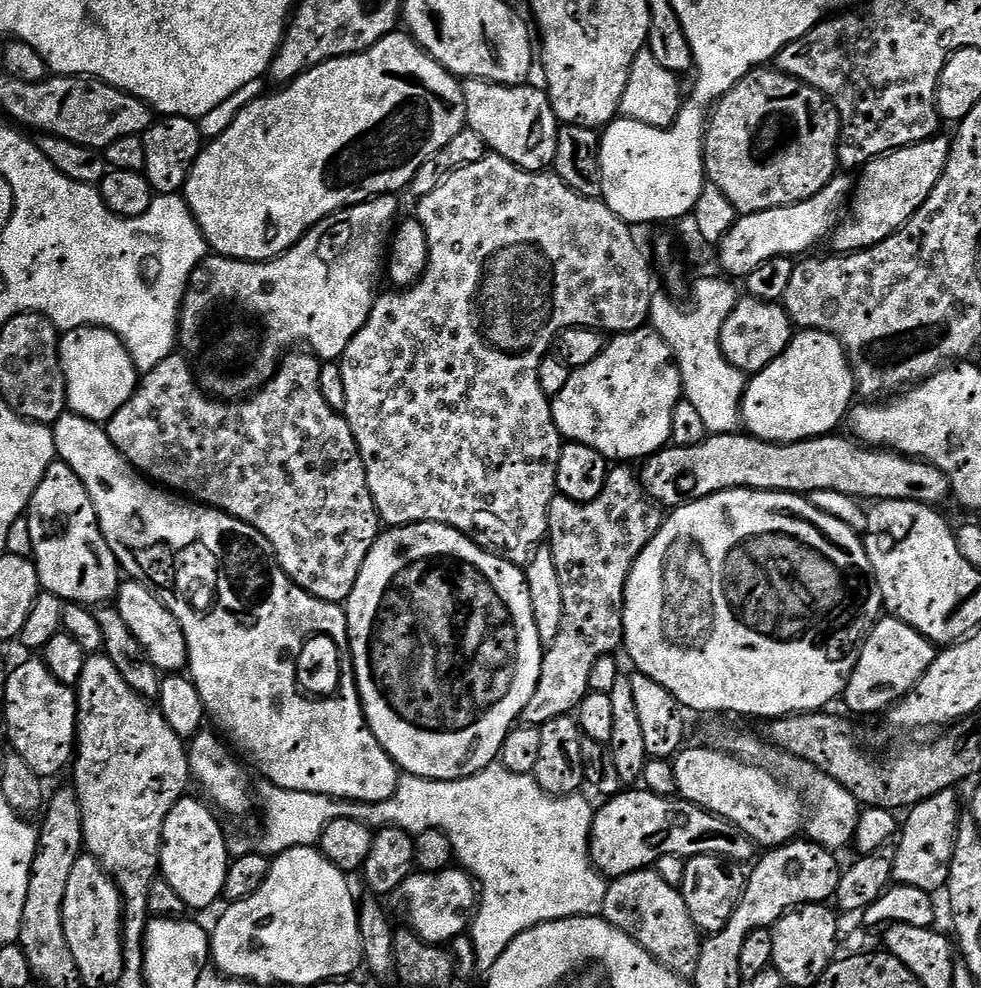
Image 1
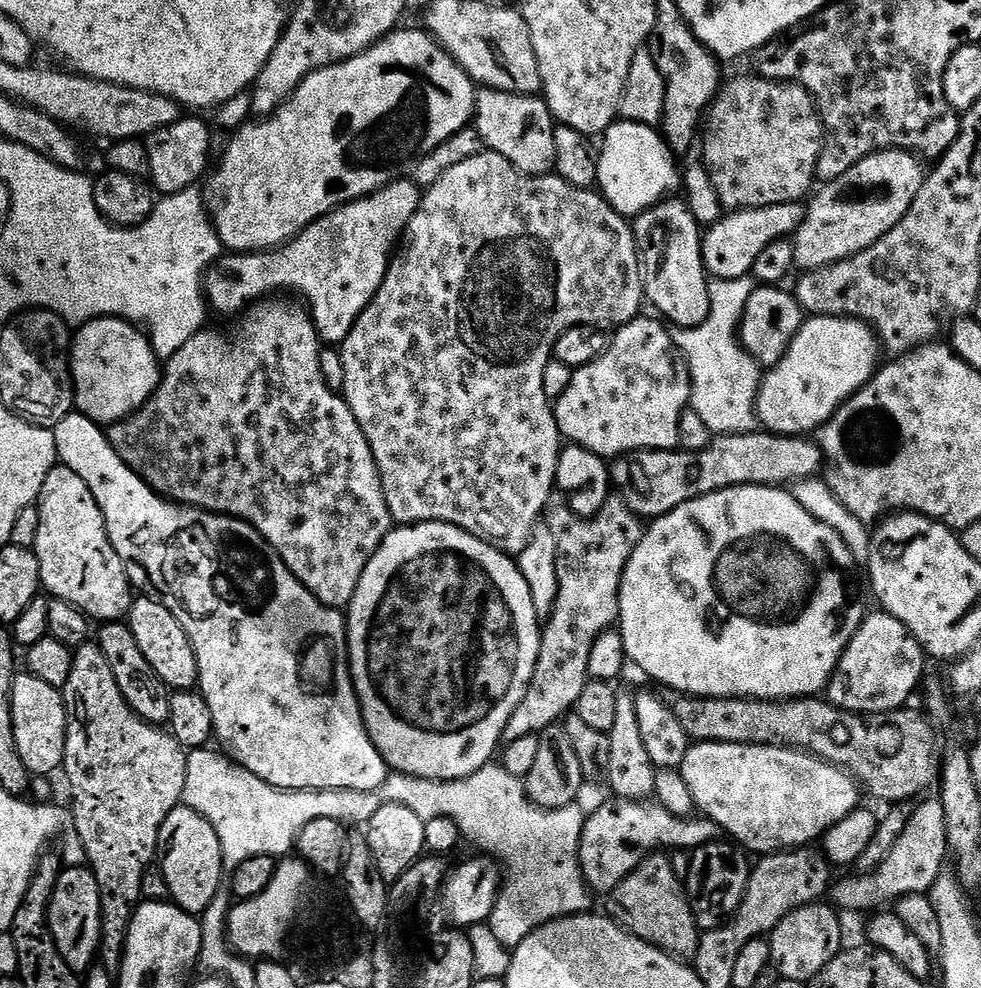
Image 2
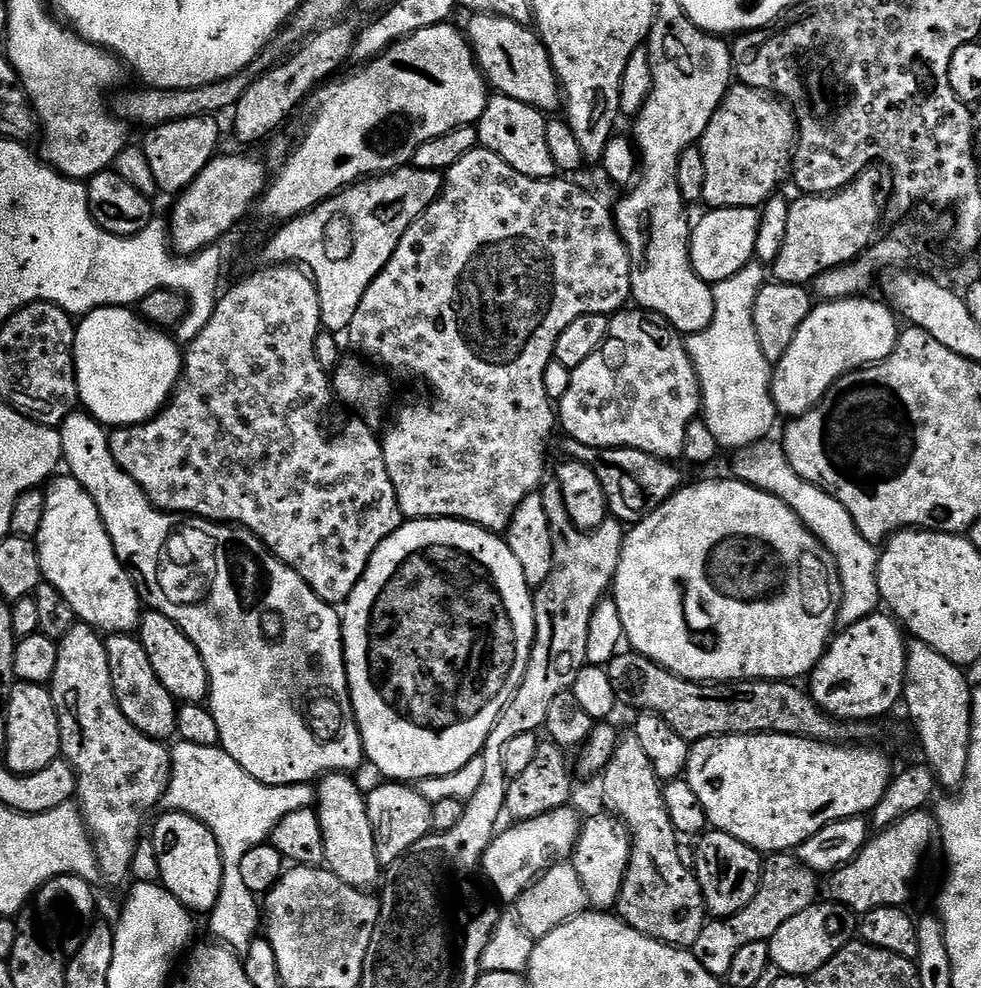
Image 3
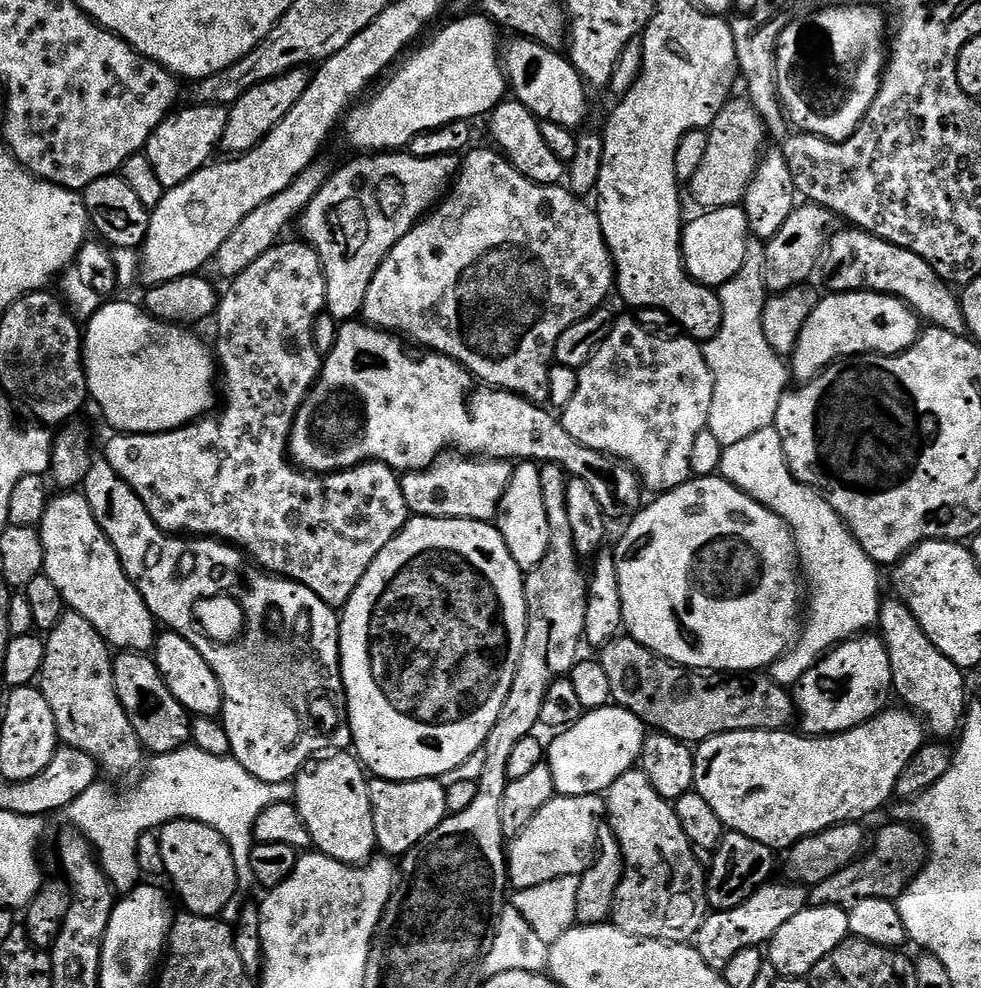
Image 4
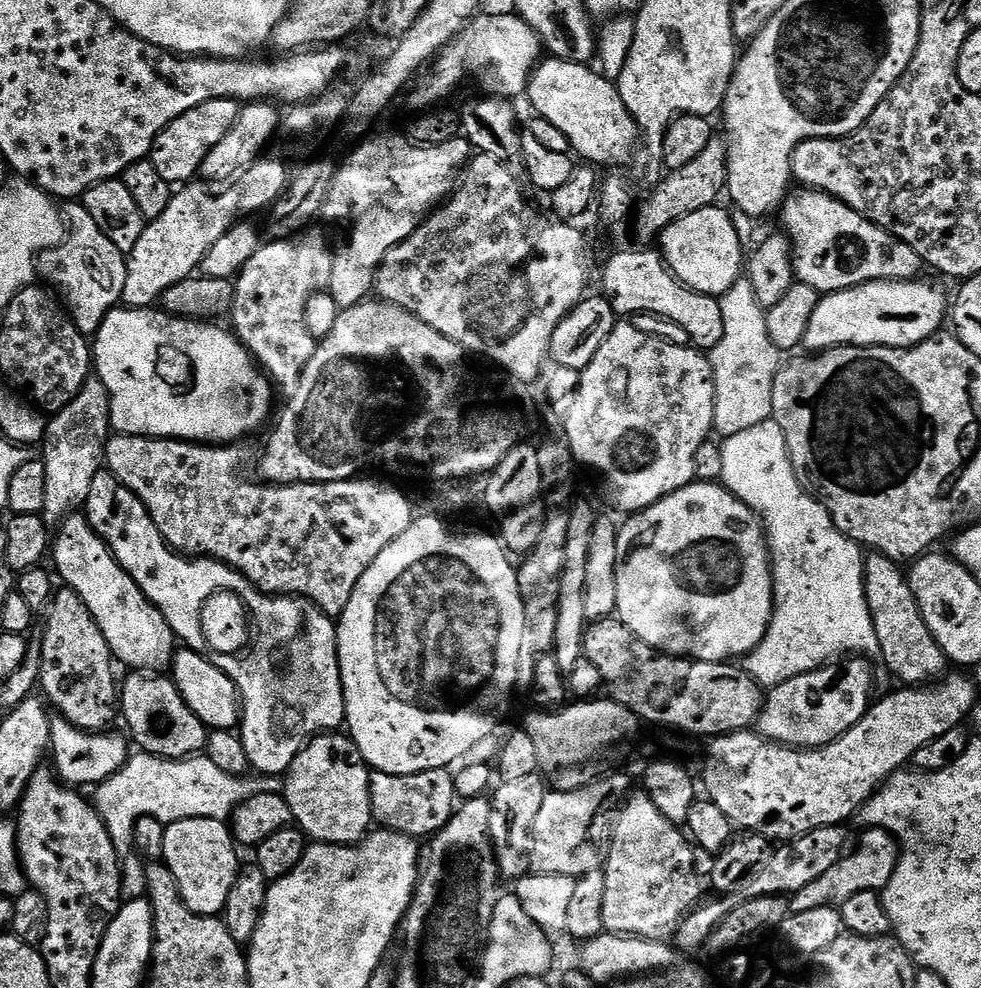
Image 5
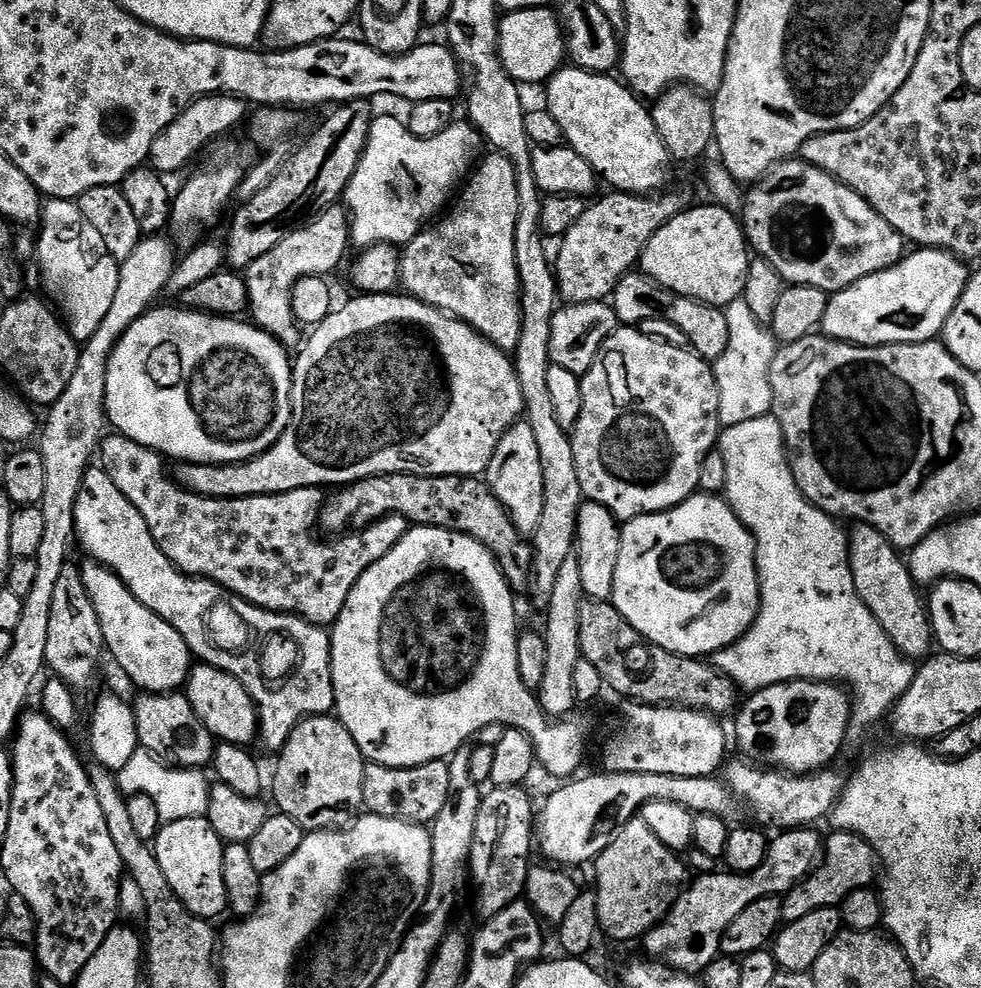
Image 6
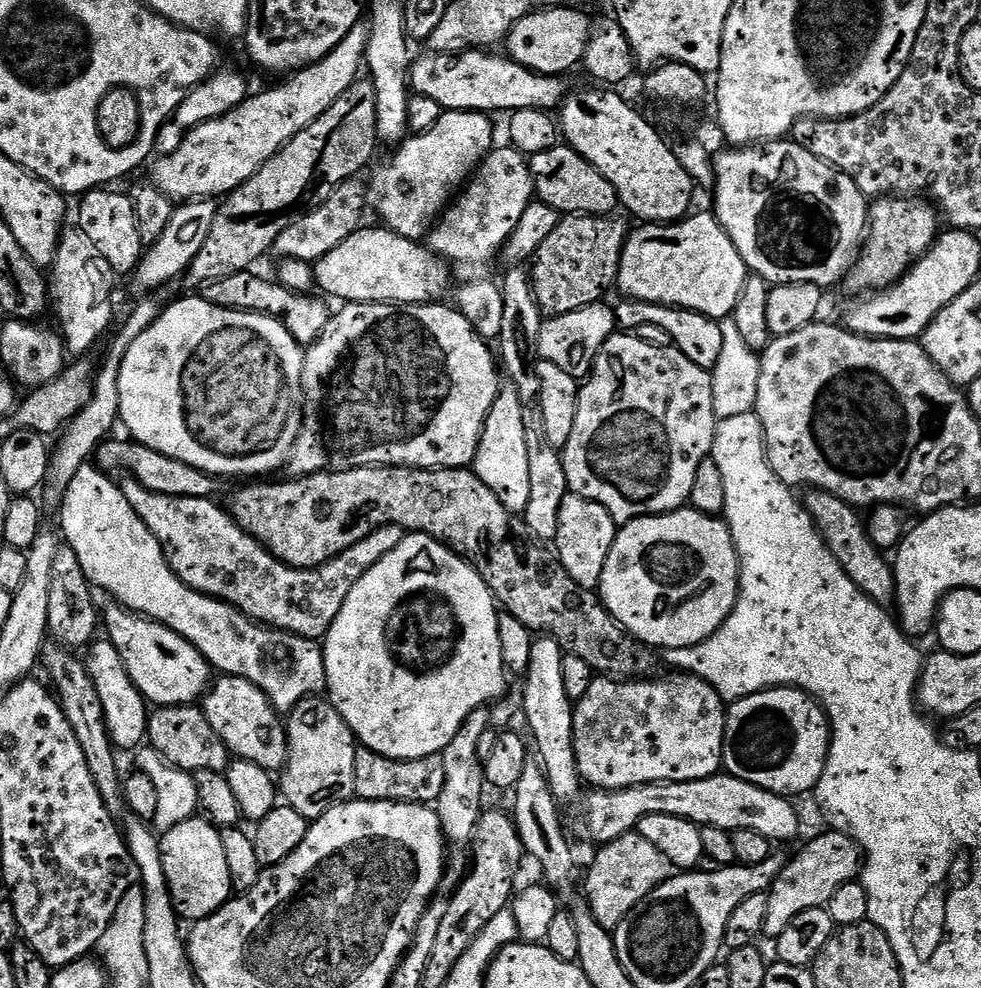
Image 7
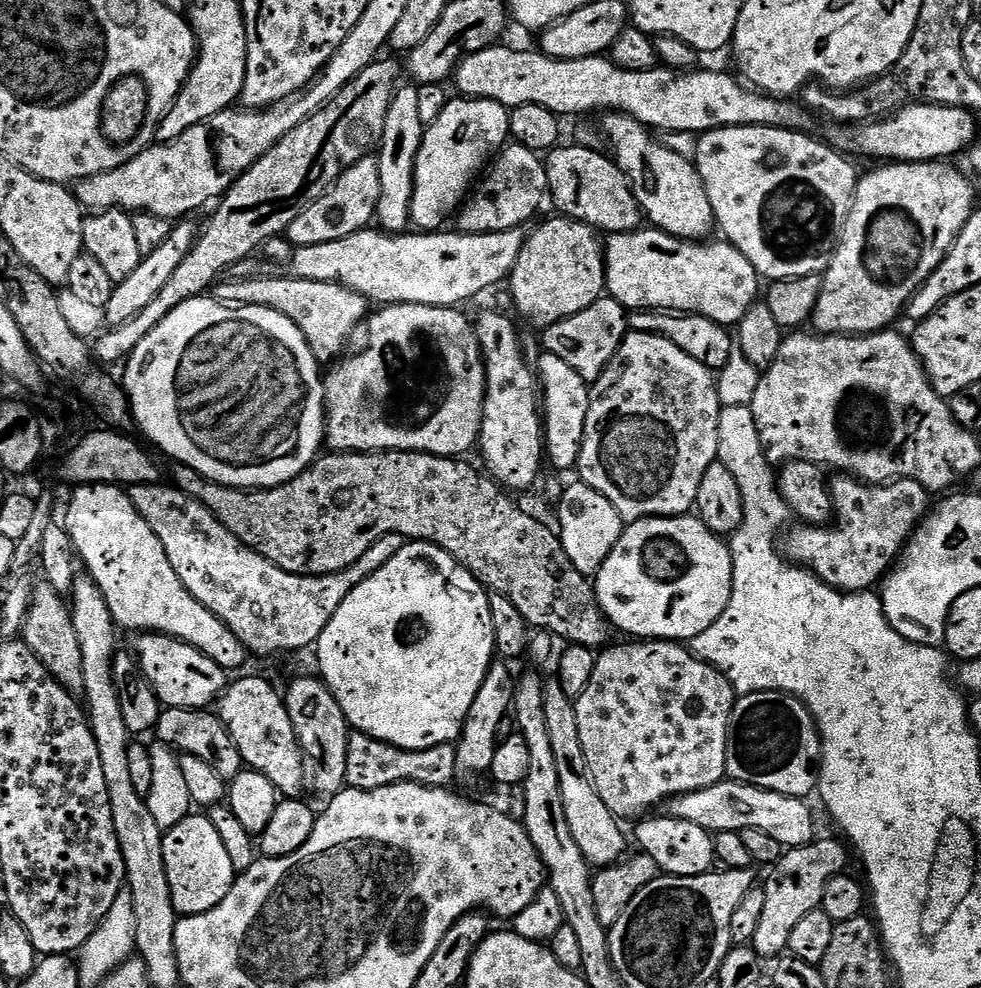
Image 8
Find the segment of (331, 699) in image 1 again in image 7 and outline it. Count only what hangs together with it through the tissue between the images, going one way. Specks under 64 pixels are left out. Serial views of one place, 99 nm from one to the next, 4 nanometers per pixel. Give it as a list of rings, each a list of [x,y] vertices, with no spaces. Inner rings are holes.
[[[91,463],[83,464],[78,474],[74,474],[73,481],[68,483],[58,515],[58,528],[62,533],[63,543],[72,548],[74,554],[78,554],[78,562],[82,562],[82,570],[93,589],[100,591],[101,588],[102,591],[109,592],[119,607],[127,608],[129,612],[146,616],[150,620],[157,620],[182,638],[186,638],[207,658],[209,665],[217,673],[241,676],[254,682],[254,686],[258,686],[267,694],[277,712],[291,712],[294,706],[298,706],[298,702],[308,696],[317,695],[325,687],[324,650],[317,641],[307,640],[304,636],[296,636],[292,632],[261,626],[248,616],[243,616],[237,608],[224,600],[216,600],[213,596],[196,592],[186,586],[186,582],[179,580],[168,565],[158,538],[154,538],[154,534],[150,534],[138,514],[134,514],[134,506],[126,502],[126,494],[122,494],[119,483],[109,473],[101,472],[99,467]]]

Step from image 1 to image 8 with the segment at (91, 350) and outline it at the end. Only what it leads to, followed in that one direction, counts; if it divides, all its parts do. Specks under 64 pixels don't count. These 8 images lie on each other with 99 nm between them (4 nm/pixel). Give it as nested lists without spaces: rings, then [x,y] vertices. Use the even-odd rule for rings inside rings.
[[[211,295],[196,296],[193,300],[182,302],[142,342],[135,348],[126,361],[128,369],[122,376],[122,384],[128,394],[128,402],[132,410],[135,427],[140,427],[162,451],[178,464],[185,464],[198,474],[210,478],[219,484],[228,484],[232,488],[277,488],[294,479],[298,474],[305,472],[313,460],[321,455],[322,445],[325,443],[324,435],[324,381],[322,379],[321,365],[310,350],[302,330],[290,322],[278,310],[273,308],[259,308],[258,306],[229,306],[213,300]]]

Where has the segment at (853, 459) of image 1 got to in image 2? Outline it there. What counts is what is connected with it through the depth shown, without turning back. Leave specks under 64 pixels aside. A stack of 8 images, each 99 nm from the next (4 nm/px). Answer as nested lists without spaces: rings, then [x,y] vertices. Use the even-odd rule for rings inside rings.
[[[757,430],[754,432],[738,432],[720,434],[713,439],[711,446],[701,452],[686,452],[653,448],[642,452],[626,452],[615,457],[610,464],[610,475],[613,489],[619,499],[634,510],[641,518],[655,518],[670,514],[678,506],[690,502],[699,496],[714,494],[718,490],[740,488],[743,484],[763,484],[765,486],[788,486],[797,480],[813,479],[821,471],[823,456],[819,443],[815,439],[804,436],[777,436],[775,432]]]

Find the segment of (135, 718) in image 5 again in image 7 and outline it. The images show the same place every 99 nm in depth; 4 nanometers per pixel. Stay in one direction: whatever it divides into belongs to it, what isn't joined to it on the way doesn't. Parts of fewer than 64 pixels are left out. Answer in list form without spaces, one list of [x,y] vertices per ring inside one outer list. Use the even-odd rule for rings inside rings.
[[[187,704],[157,707],[148,717],[146,740],[165,764],[179,768],[181,772],[195,774],[198,770],[214,770],[227,773],[230,763],[228,747],[218,734],[214,734],[214,726],[210,726],[203,707]]]

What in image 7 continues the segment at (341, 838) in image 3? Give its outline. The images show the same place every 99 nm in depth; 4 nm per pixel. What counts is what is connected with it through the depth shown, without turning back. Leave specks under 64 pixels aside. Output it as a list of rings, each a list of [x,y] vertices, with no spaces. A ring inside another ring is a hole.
[[[323,695],[308,696],[286,716],[288,757],[278,776],[278,792],[283,803],[314,821],[326,810],[356,796],[354,758],[358,741],[332,701]]]

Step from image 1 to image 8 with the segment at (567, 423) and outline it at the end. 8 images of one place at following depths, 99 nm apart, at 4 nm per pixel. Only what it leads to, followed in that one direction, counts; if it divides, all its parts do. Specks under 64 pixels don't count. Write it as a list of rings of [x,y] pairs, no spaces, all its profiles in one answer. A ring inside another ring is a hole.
[[[629,331],[614,358],[604,367],[604,373],[591,385],[580,447],[579,479],[610,498],[614,510],[626,522],[691,513],[698,486],[702,486],[702,474],[718,460],[718,418],[722,405],[716,382],[713,369],[702,366],[698,358],[690,358],[674,342],[652,332]]]

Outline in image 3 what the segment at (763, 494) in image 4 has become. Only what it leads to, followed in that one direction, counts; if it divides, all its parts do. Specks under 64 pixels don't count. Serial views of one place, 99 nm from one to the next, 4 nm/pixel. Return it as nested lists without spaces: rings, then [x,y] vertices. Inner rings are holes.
[[[768,443],[754,444],[737,455],[740,457],[736,460],[735,479],[779,498],[824,545],[838,577],[838,620],[841,625],[856,624],[862,618],[873,615],[882,604],[876,573],[880,561],[877,545],[866,542],[866,538],[858,534],[854,518],[850,518],[846,508],[831,494],[794,474],[794,466],[790,466],[779,443]]]

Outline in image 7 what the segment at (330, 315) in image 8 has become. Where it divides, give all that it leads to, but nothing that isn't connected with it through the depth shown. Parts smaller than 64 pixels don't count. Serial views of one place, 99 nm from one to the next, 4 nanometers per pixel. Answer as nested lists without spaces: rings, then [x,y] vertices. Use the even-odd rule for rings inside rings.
[[[241,274],[207,285],[203,289],[202,298],[219,308],[243,309],[246,312],[261,312],[264,316],[272,316],[280,320],[286,330],[290,330],[292,337],[301,346],[310,346],[323,334],[330,319],[330,311],[328,312],[327,306],[323,304],[325,301],[319,295],[291,292],[278,283],[273,283],[272,288],[248,288],[252,284],[250,277],[251,275]]]

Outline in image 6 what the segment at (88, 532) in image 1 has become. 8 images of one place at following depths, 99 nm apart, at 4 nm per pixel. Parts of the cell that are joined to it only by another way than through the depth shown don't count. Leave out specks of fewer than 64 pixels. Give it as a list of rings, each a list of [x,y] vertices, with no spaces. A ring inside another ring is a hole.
[[[88,562],[79,571],[102,626],[107,655],[112,655],[117,666],[145,693],[183,689],[194,667],[194,657],[182,634],[178,634],[170,622],[154,614],[154,610],[142,606],[131,590],[103,564]]]

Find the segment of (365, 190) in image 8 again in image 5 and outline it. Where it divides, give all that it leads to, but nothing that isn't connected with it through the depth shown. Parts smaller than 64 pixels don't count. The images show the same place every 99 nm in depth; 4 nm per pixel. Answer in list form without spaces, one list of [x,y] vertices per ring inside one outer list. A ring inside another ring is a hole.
[[[305,230],[286,240],[261,243],[254,258],[246,262],[246,266],[234,280],[234,302],[230,313],[231,331],[269,381],[276,386],[281,384],[285,390],[295,388],[318,343],[314,338],[310,338],[310,333],[306,330],[306,302],[310,302],[310,298],[316,292],[325,291],[332,277],[333,245],[327,235],[312,231]]]

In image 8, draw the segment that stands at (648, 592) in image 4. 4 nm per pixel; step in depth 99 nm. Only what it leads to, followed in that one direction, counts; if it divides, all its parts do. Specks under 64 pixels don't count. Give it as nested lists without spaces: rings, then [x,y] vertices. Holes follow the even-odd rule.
[[[692,514],[654,516],[646,520],[634,520],[625,527],[624,532],[614,546],[614,550],[610,550],[606,562],[602,562],[600,571],[594,577],[594,587],[596,590],[596,601],[600,603],[600,609],[604,611],[609,625],[613,629],[621,628],[622,631],[629,632],[632,635],[629,637],[632,638],[690,642],[698,634],[710,630],[710,626],[714,626],[714,622],[718,622],[722,610],[726,610],[726,602],[730,602],[730,594],[732,593],[732,549],[721,537],[715,536],[699,518]]]

